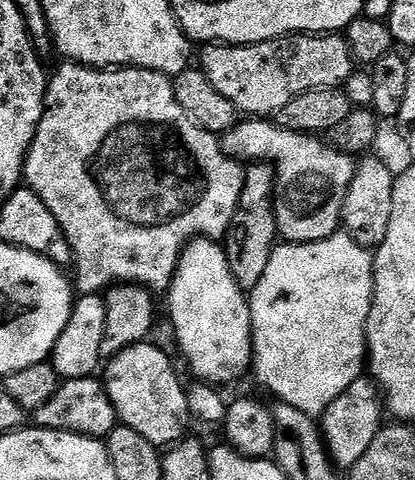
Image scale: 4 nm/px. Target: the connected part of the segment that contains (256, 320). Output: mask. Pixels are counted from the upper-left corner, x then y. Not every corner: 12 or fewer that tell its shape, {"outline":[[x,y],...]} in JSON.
{"outline":[[284,243],[250,291],[252,365],[313,417],[366,371],[374,255]]}

